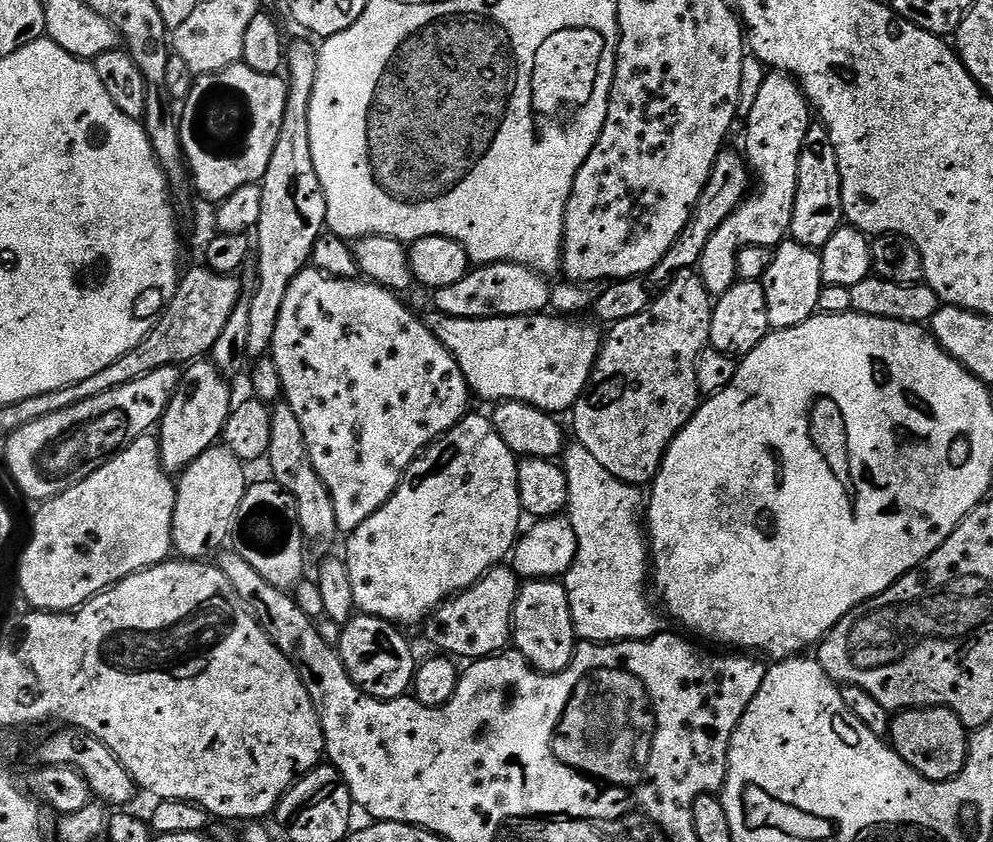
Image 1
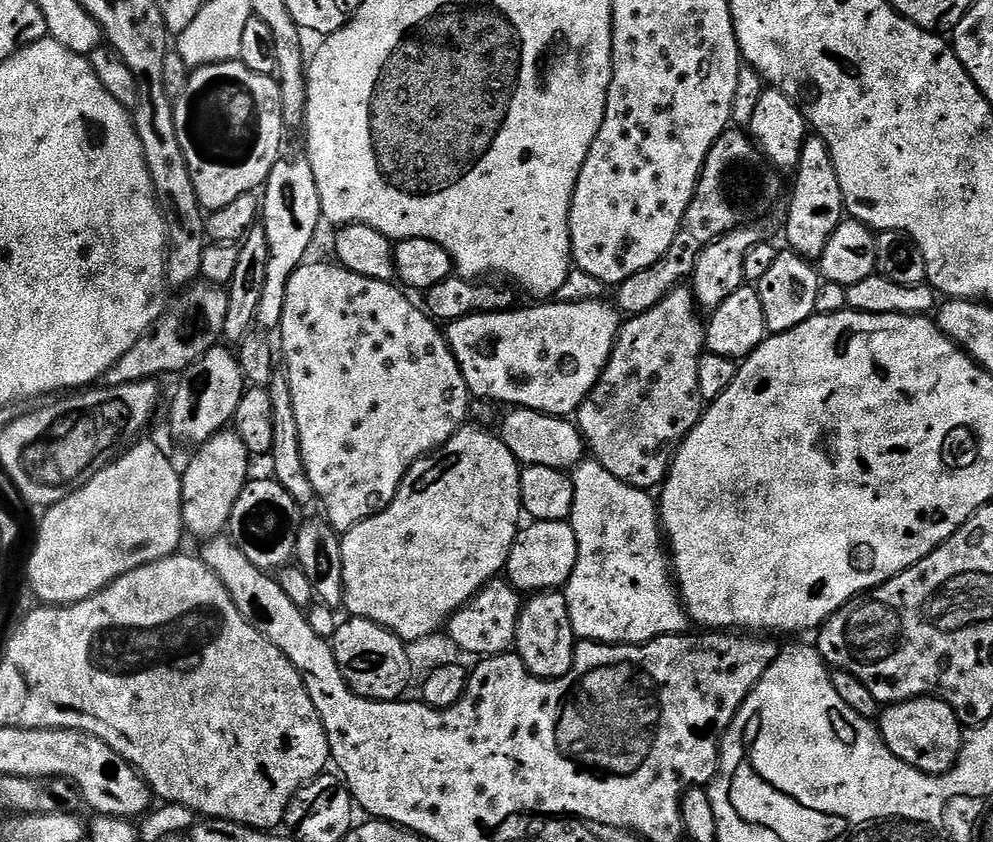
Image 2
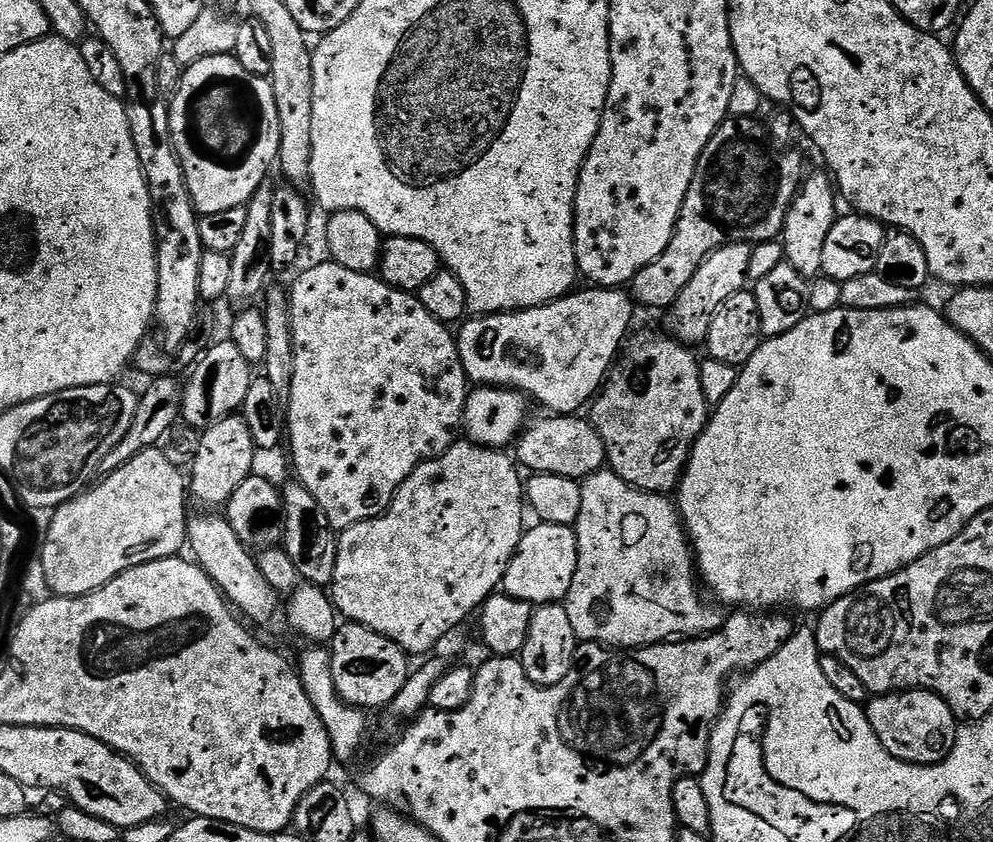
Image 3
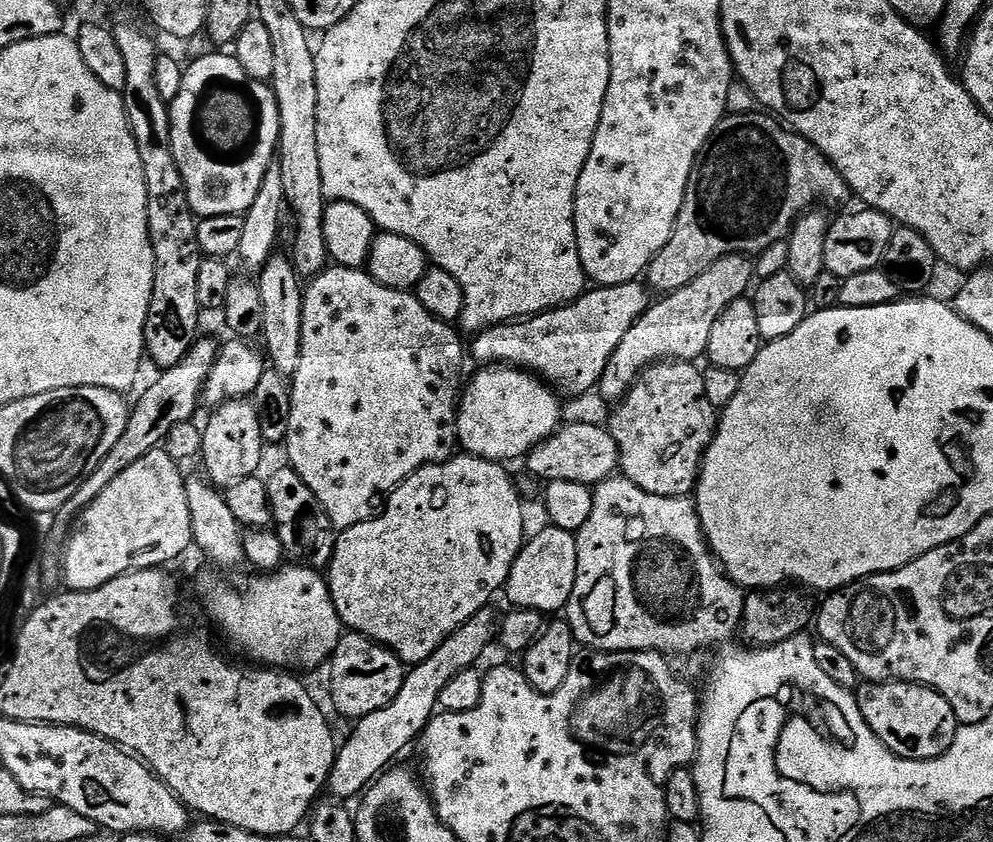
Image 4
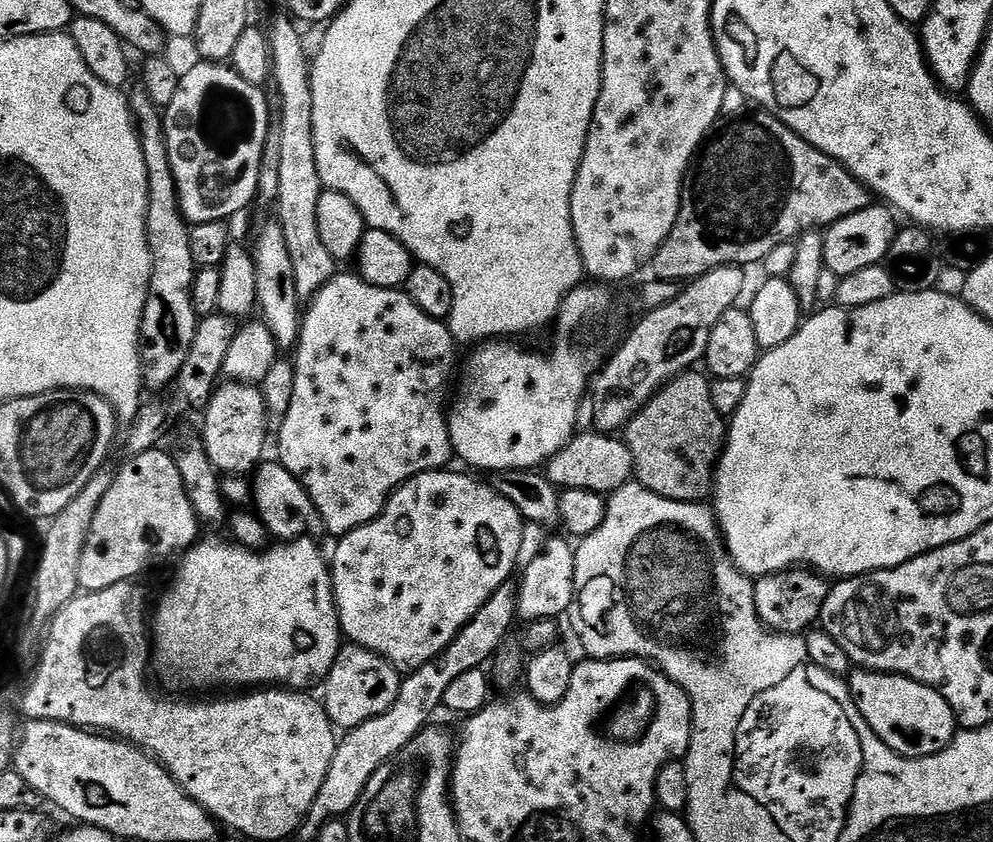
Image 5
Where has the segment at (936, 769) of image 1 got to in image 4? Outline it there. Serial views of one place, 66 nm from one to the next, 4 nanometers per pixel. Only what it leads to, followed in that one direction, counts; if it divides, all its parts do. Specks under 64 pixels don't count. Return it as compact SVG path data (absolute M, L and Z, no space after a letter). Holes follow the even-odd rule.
M890 680L887 682L864 682L854 692L858 702L858 710L862 710L862 718L866 718L866 726L874 730L874 734L885 746L894 754L898 754L907 760L933 760L939 756L944 756L946 750L956 737L958 721L950 702L942 698L934 689L927 688L921 684L903 684L900 680Z

